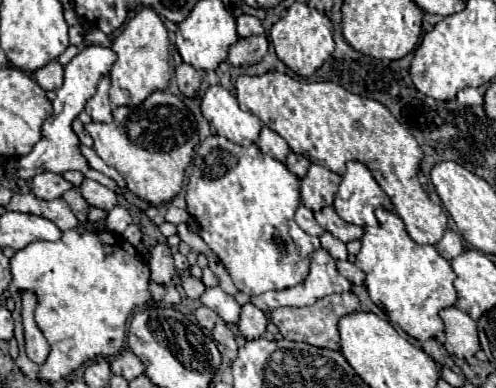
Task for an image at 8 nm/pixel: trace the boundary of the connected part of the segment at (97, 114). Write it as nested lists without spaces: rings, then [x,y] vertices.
[[[104,75],[98,83],[98,91],[96,95],[88,101],[86,109],[90,113],[90,117],[98,123],[110,123],[112,121],[112,107],[110,107],[110,97],[108,97],[108,91],[110,91],[110,77]]]

